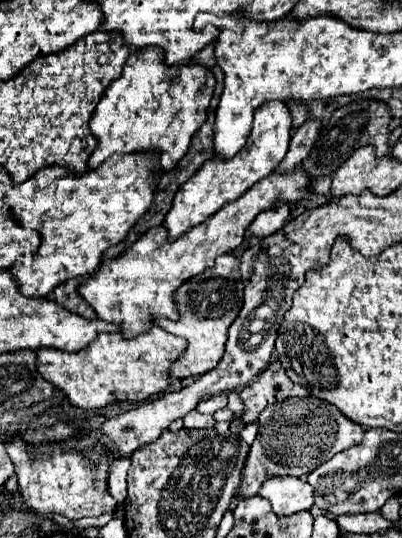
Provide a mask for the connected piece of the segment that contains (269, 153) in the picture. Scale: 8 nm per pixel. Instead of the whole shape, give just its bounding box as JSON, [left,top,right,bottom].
[164,100,292,238]

